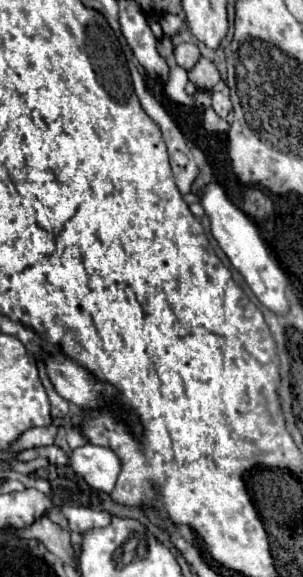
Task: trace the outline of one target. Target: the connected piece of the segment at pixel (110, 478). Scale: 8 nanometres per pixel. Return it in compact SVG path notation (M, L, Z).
M84 444L70 454L70 468L98 492L112 492L120 474L118 456L104 446Z

